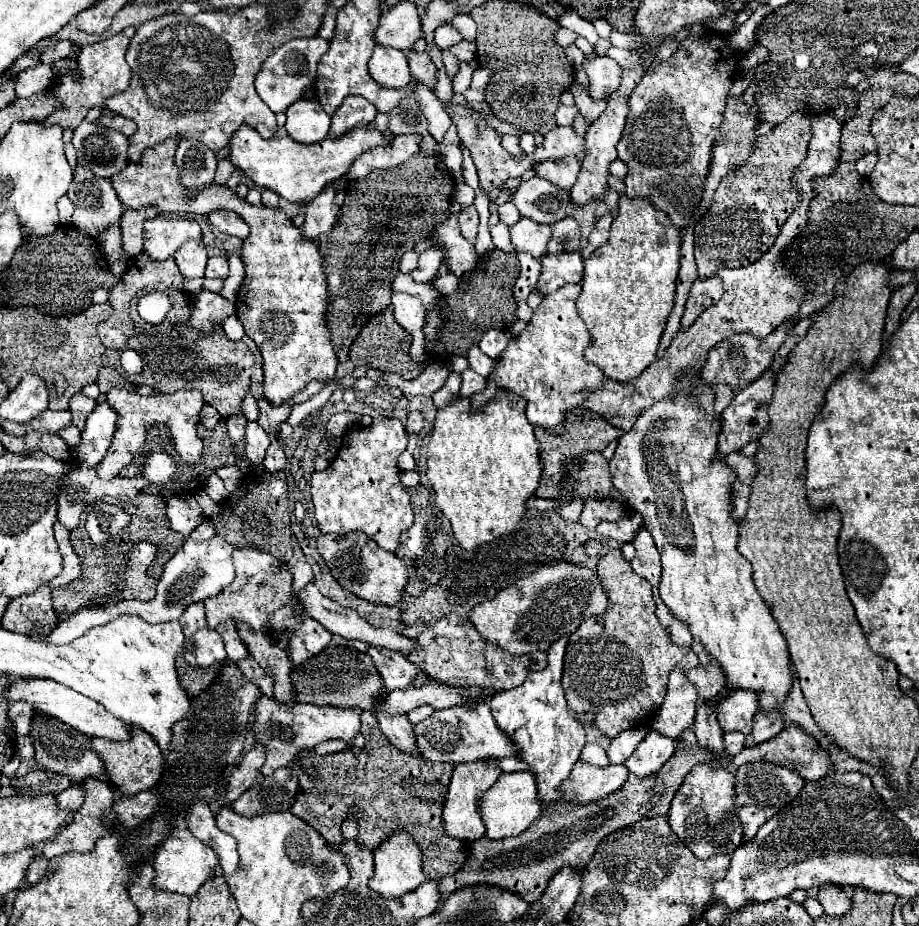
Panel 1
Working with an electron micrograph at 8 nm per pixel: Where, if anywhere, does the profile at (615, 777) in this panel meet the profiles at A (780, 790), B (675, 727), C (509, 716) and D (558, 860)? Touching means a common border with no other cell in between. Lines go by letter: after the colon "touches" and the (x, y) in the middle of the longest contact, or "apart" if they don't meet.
A: apart
B: apart
C: touches (565, 779)
D: touches (597, 800)

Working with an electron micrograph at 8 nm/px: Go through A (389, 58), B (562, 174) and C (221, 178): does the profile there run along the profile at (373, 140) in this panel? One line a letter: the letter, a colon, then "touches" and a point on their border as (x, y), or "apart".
A: apart
B: apart
C: touches (231, 162)

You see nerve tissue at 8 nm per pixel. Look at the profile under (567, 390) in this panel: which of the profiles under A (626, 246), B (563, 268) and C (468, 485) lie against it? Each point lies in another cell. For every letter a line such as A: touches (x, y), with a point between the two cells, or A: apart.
A: touches (588, 335)
B: touches (563, 286)
C: touches (525, 404)

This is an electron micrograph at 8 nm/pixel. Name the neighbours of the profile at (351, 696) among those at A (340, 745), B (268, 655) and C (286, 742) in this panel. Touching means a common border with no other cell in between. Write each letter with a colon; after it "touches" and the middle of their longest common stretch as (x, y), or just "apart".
A: apart
B: touches (292, 685)
C: touches (329, 705)

